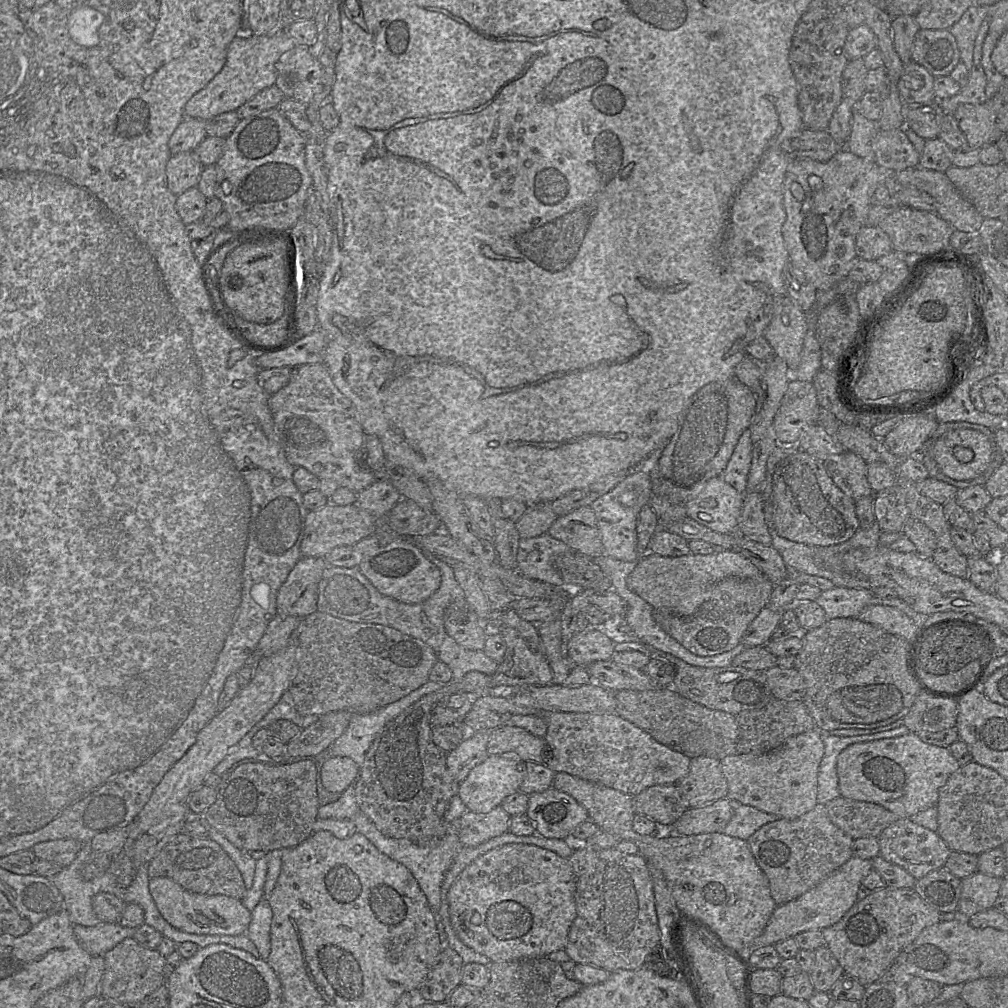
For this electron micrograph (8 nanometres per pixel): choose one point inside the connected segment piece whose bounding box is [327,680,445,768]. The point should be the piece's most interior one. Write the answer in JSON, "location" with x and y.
{"location":[363,729]}

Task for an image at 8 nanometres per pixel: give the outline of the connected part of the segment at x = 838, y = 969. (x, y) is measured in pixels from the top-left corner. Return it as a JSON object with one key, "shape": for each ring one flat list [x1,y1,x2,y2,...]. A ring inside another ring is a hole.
{"shape":[[821,946,814,952,815,961,809,974,815,992,829,993,835,983,844,975,844,970,828,946]]}

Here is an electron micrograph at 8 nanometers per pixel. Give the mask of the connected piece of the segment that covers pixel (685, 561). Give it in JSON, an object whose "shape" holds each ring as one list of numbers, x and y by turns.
{"shape":[[718,549,707,555,689,553,664,557,647,552,641,555,627,578,628,588,655,610,666,610,678,616,690,616,710,598,713,586,728,577,759,578,763,576,749,559,731,549]]}

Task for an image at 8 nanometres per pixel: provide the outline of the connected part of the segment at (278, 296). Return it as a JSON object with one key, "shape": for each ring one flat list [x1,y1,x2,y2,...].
{"shape":[[261,233,263,237,244,242,226,257,219,276,225,306,241,319,273,323,291,311,292,285,290,250,282,233]]}

